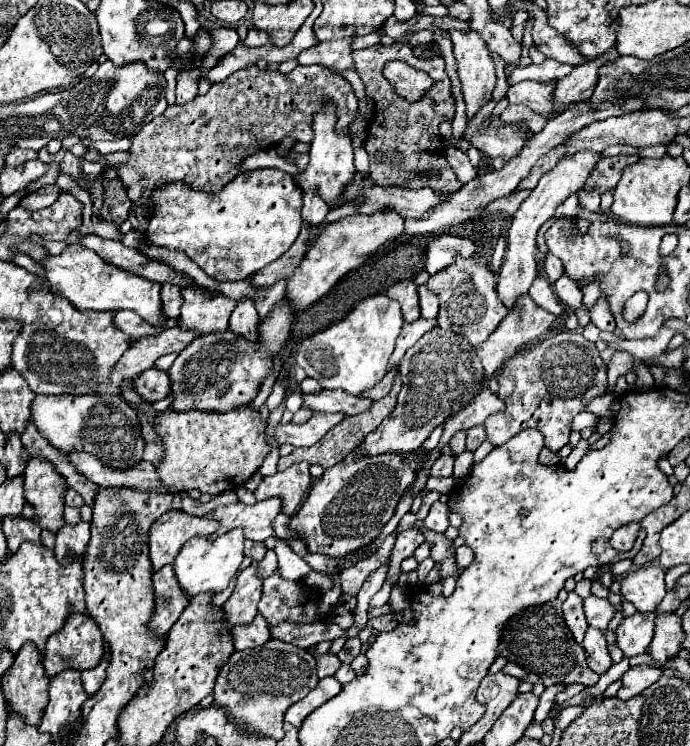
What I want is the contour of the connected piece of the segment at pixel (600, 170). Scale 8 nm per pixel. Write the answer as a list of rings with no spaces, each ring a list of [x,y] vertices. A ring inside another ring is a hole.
[[[613,156],[613,158],[605,158],[603,162],[599,162],[599,166],[595,166],[595,170],[591,172],[591,178],[587,180],[585,190],[599,190],[605,192],[611,186],[615,186],[621,178],[621,172],[625,166],[635,164],[639,160],[639,156]]]

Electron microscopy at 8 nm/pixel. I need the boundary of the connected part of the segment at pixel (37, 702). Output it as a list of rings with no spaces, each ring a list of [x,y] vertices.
[[[33,642],[23,644],[23,648],[15,654],[13,664],[9,666],[9,670],[1,678],[1,688],[3,688],[3,694],[9,702],[9,708],[19,712],[27,724],[39,726],[39,718],[43,714],[43,708],[49,702],[49,694],[47,694],[49,678],[45,674],[45,666],[43,666],[43,654],[37,650],[37,646]]]

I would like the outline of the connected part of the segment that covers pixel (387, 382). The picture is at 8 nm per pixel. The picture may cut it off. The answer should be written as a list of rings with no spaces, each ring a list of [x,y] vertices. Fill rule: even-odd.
[[[391,368],[391,370],[387,372],[387,376],[385,376],[377,386],[373,386],[373,390],[365,390],[361,396],[373,398],[373,400],[383,398],[383,396],[391,390],[391,386],[393,386],[393,382],[395,382],[395,376],[397,376],[397,368]]]

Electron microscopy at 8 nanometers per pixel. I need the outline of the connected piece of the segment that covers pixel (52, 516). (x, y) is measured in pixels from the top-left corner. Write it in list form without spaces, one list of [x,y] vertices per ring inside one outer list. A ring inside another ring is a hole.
[[[31,458],[23,472],[25,478],[25,498],[35,506],[35,520],[41,528],[51,532],[63,526],[63,498],[67,492],[65,478],[55,470],[55,466],[43,458]]]

